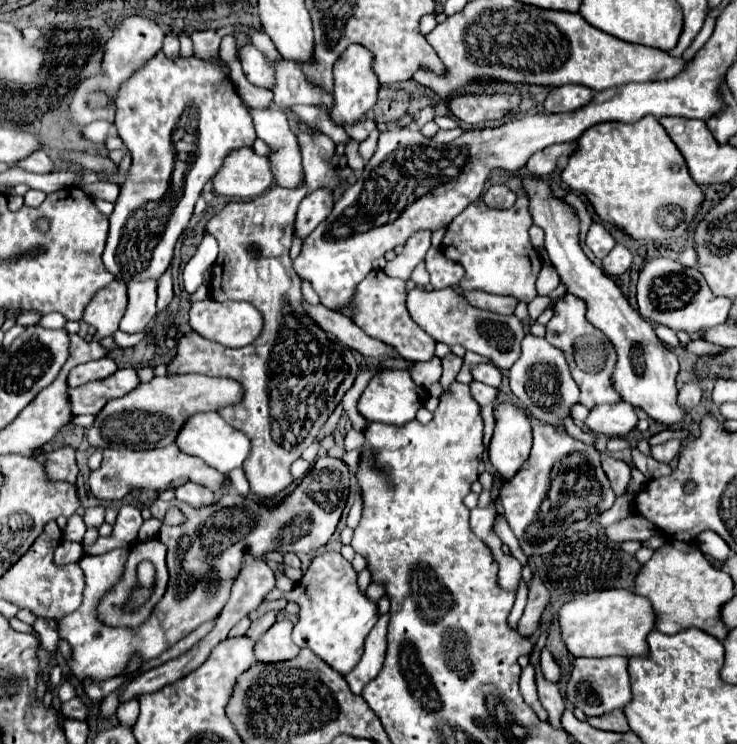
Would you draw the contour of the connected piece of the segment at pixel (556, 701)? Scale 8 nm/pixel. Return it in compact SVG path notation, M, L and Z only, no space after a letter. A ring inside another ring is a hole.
M531 650L529 654L529 662L535 666L535 676L537 676L537 692L539 692L539 700L541 704L545 706L545 710L549 712L549 722L553 722L553 726L561 726L561 710L565 708L563 704L563 696L557 688L557 684L545 680L543 672L541 672L541 664L539 664L539 658L541 658L541 652L539 650Z

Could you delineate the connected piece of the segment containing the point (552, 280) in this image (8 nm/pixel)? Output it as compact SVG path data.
M543 268L537 278L537 294L547 296L557 286L559 286L559 274L553 268Z

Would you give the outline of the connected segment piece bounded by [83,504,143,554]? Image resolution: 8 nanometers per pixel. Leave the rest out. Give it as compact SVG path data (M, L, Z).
M123 504L113 524L113 532L107 538L99 538L93 546L83 546L87 554L105 554L115 548L129 548L137 542L137 532L143 524L141 510L129 504Z

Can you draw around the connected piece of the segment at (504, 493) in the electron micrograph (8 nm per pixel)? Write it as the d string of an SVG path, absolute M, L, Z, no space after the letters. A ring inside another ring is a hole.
M535 424L533 426L533 448L531 448L531 456L527 458L527 464L521 466L521 470L513 476L513 480L505 482L501 486L501 494L499 494L499 500L503 504L503 510L505 510L505 518L511 526L511 530L515 532L515 536L519 538L521 542L521 548L527 556L531 554L543 554L543 544L535 544L535 542L529 542L529 540L521 540L525 536L525 532L529 530L529 526L537 520L537 514L539 514L539 508L543 504L543 500L547 498L547 492L549 492L549 476L551 476L551 470L557 462L561 462L561 458L573 454L573 452L579 452L579 454L585 454L591 445L585 444L569 434L565 434L565 428L553 428L551 424Z

